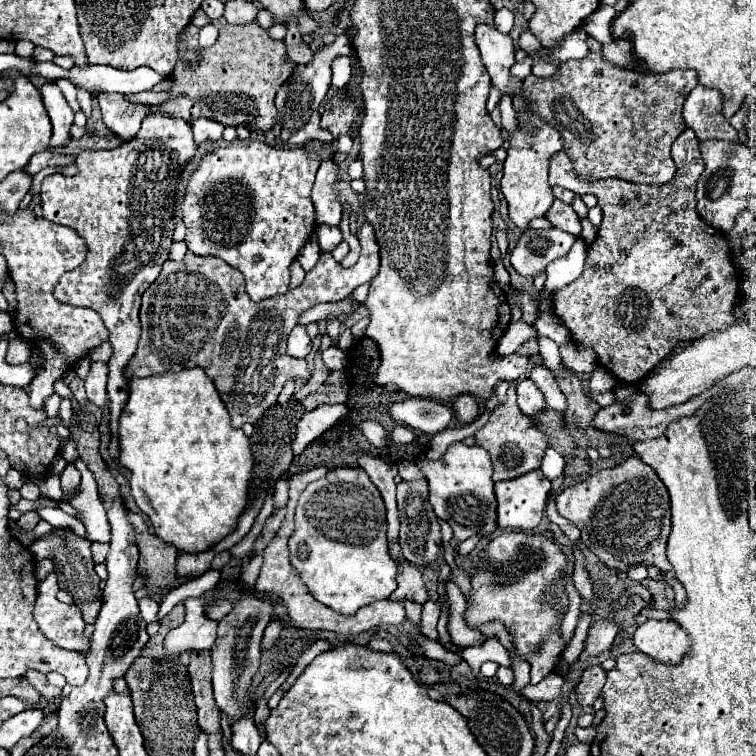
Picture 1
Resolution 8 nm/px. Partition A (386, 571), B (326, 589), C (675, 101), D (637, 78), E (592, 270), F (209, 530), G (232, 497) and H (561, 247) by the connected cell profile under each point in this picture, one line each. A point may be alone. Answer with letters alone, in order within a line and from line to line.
A B
C D
E
F G
H

